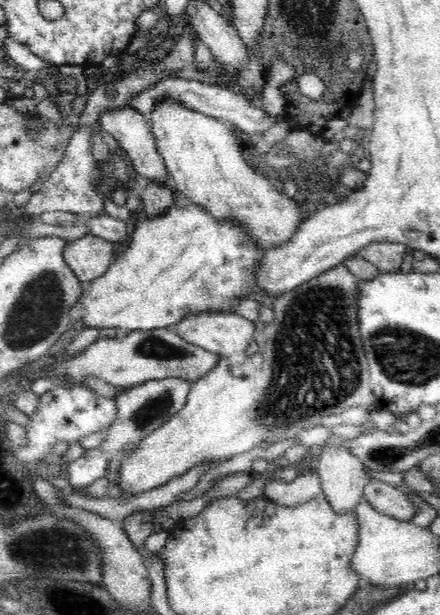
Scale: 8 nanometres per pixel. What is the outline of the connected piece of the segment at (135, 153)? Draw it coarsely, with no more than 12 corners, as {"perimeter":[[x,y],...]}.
{"perimeter":[[125,106],[101,115],[100,128],[116,139],[134,169],[171,183],[155,136],[139,111]]}

